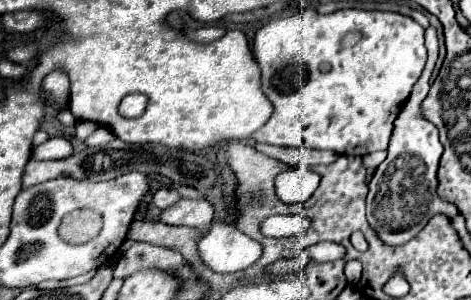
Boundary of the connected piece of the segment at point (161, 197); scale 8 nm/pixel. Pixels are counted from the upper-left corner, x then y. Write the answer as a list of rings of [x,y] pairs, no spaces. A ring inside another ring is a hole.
[[[173,187],[171,189],[159,189],[153,195],[153,205],[163,211],[163,209],[169,209],[171,205],[175,205],[179,199],[181,199],[181,195],[177,189],[173,189]]]

